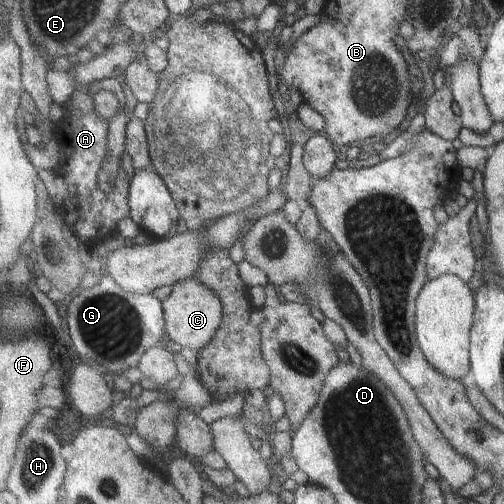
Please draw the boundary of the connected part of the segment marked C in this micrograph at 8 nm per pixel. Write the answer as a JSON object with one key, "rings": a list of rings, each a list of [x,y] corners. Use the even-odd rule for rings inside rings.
{"rings":[[[197,276],[176,282],[162,304],[165,307],[169,343],[178,349],[188,348],[197,352],[203,350],[213,340],[224,318],[221,297]]]}

